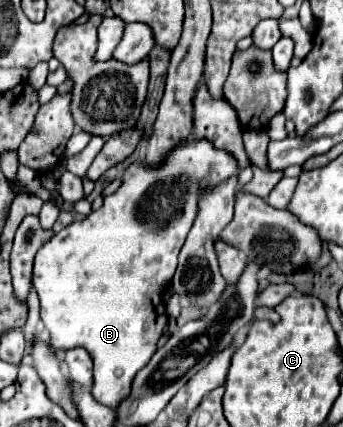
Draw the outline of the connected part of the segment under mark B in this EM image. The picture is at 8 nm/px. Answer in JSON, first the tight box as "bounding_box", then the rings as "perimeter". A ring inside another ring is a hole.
{"bounding_box":[33,139,253,409],"perimeter":[[[191,139],[181,143],[169,159],[157,171],[149,171],[145,163],[129,165],[123,175],[123,185],[113,193],[105,197],[105,203],[101,209],[93,211],[83,221],[75,221],[69,227],[55,233],[35,255],[35,267],[33,267],[33,285],[37,287],[39,301],[41,301],[41,321],[45,329],[51,333],[49,345],[55,351],[67,351],[73,347],[83,347],[91,359],[93,359],[93,387],[91,395],[115,409],[125,395],[131,391],[133,377],[149,359],[153,357],[153,351],[157,351],[157,341],[163,333],[163,327],[167,325],[167,311],[165,303],[161,303],[161,287],[165,283],[171,283],[173,271],[177,267],[177,255],[181,251],[181,243],[185,243],[185,237],[189,233],[189,227],[193,225],[193,215],[197,211],[197,187],[203,187],[199,179],[211,177],[211,185],[219,183],[219,179],[229,179],[231,175],[239,175],[239,183],[245,185],[253,177],[251,167],[239,169],[237,161],[233,161],[225,151],[217,151],[211,147],[211,143],[205,143],[203,139]],[[166,186],[167,192],[176,190],[183,193],[183,203],[179,201],[177,211],[168,219],[166,227],[161,226],[159,220],[141,220],[137,212],[139,205],[149,199],[149,195],[156,189]]]}

